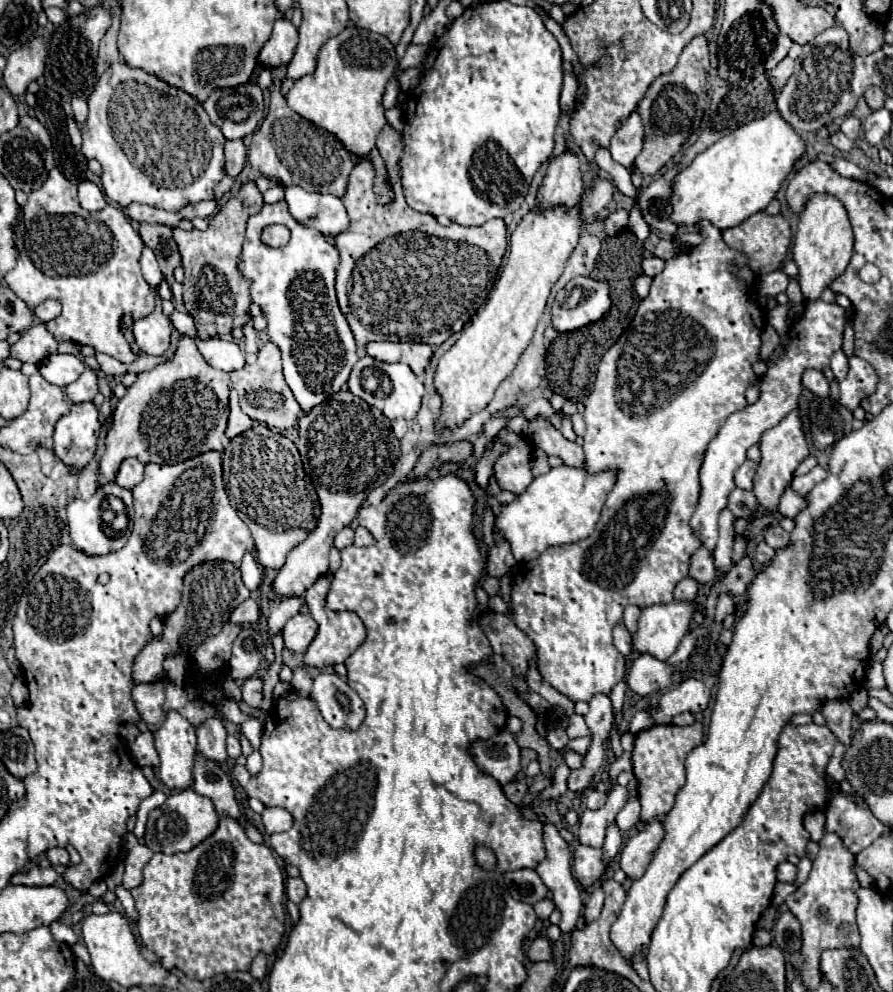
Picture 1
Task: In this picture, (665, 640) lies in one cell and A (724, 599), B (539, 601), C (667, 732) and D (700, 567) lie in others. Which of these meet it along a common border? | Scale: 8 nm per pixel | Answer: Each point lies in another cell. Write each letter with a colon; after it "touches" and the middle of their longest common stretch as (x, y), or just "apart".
A: apart
B: touches (656, 604)
C: apart
D: apart

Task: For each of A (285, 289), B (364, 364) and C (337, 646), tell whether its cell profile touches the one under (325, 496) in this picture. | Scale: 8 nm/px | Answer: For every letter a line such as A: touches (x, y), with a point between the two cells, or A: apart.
A: touches (322, 401)
B: touches (370, 405)
C: touches (313, 583)

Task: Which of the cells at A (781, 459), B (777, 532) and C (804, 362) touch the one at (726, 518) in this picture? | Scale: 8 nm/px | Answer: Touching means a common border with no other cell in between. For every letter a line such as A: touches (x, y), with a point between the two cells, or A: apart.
A: touches (733, 528)
B: apart
C: touches (718, 528)

